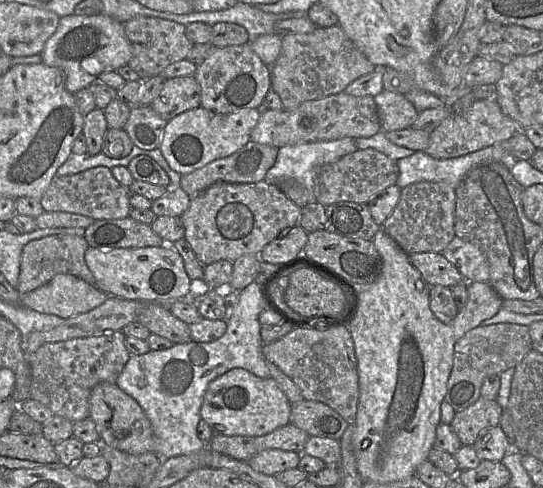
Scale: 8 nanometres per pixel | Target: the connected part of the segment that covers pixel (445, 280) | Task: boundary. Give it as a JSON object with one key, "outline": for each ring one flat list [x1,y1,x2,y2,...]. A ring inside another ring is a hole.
{"outline":[[420,252,408,256,410,263,430,286,452,287,464,279,459,270,441,253]]}

